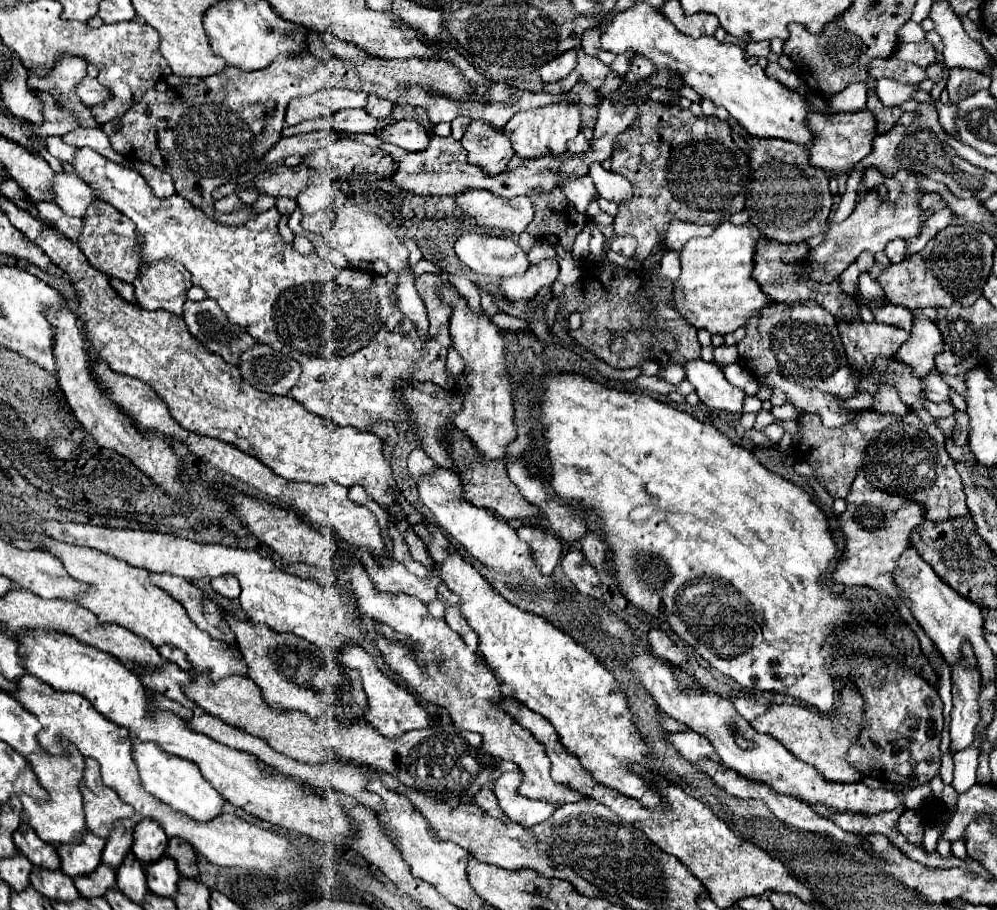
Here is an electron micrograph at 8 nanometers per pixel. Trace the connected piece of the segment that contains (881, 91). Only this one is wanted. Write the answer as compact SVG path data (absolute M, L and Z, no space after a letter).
M880 77L878 85L876 85L878 99L888 107L896 107L896 105L902 105L904 101L910 101L916 91L918 91L918 85L900 83L900 81L894 81L888 77Z

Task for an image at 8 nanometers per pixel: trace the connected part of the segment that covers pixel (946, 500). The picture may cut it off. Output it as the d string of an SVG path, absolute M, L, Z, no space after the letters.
M868 409L866 415L858 415L858 423L848 423L842 429L828 429L818 415L810 413L802 415L802 423L804 433L796 455L818 473L820 485L834 499L846 497L858 469L864 469L866 479L870 479L874 487L906 499L918 499L926 507L930 521L970 519L960 475L944 449L946 437L938 425L924 425L914 413L894 417L872 409Z

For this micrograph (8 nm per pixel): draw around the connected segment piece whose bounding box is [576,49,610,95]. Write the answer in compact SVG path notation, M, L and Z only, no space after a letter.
M578 49L578 65L576 65L576 71L582 75L582 79L592 85L592 89L600 95L600 89L604 87L604 79L608 77L610 69L600 63L600 59L594 59L590 55L584 55L580 49Z

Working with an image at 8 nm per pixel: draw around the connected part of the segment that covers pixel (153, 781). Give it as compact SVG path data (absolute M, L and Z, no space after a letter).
M134 743L132 755L138 765L142 787L150 795L170 805L174 811L180 811L196 821L212 821L214 817L220 815L226 799L202 777L202 773L198 771L198 765L162 751L156 743Z

